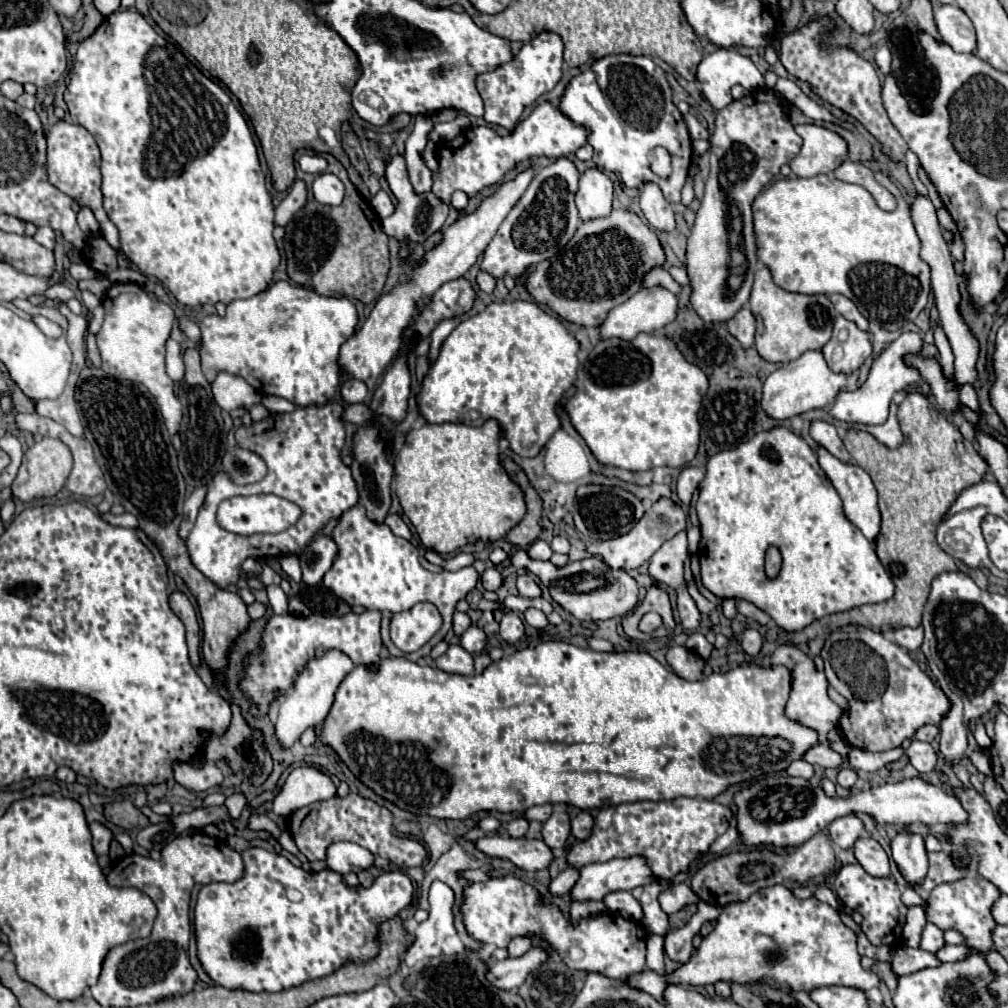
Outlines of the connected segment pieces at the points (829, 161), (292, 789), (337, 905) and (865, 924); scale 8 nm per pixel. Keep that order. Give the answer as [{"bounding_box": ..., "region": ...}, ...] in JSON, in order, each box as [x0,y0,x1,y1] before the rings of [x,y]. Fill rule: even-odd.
[{"bounding_box":[790,123,848,177],"region":[[[812,123],[796,125],[794,129],[802,137],[802,149],[790,161],[792,173],[798,177],[828,175],[846,161],[848,145],[836,131]]]},{"bounding_box":[272,767,336,815],"region":[[[296,767],[284,781],[280,793],[272,801],[276,815],[290,815],[310,803],[332,799],[336,795],[330,775],[316,767]]]},{"bounding_box":[194,847,414,991],"region":[[[250,847],[240,853],[244,875],[234,883],[210,883],[198,893],[194,909],[194,937],[198,961],[206,975],[220,987],[242,991],[284,991],[306,981],[334,973],[348,957],[364,961],[376,953],[376,929],[380,921],[398,915],[414,897],[412,881],[402,871],[382,873],[372,887],[348,887],[340,873],[324,869],[320,873],[304,871],[292,865],[284,855]],[[286,889],[296,889],[302,901],[290,901]]]},{"bounding_box":[834,863,908,947],"region":[[[854,863],[854,865],[844,865],[836,873],[834,889],[836,889],[838,899],[846,907],[858,911],[864,917],[860,927],[866,933],[866,937],[870,939],[872,945],[882,945],[882,939],[884,939],[884,944],[890,947],[898,945],[897,941],[902,936],[908,909],[900,901],[900,889],[896,887],[896,883],[892,879],[888,879],[888,877],[872,877],[858,863]]]}]

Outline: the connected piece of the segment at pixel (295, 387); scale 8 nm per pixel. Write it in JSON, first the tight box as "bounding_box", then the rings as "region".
{"bounding_box":[198,281,358,407],"region":[[[274,281],[266,291],[228,303],[226,315],[206,315],[200,321],[200,343],[198,351],[202,357],[202,371],[212,383],[220,371],[240,375],[250,387],[262,395],[276,395],[292,401],[298,407],[324,405],[332,399],[340,385],[338,371],[338,351],[340,345],[354,335],[358,325],[358,313],[350,299],[346,297],[324,297],[312,295],[312,289],[302,285],[290,285],[288,281]]]}

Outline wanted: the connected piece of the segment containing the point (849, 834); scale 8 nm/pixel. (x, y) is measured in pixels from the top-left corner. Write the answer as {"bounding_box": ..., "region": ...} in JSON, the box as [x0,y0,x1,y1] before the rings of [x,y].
{"bounding_box":[828,815,864,849],"region":[[[846,815],[846,817],[838,817],[836,821],[832,821],[828,827],[828,833],[830,833],[830,839],[838,847],[848,849],[856,843],[860,835],[864,835],[864,825],[856,815]]]}

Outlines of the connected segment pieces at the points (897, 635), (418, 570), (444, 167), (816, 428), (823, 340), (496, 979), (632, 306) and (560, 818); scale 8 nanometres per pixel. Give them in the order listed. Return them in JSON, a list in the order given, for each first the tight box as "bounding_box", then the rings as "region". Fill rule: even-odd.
[{"bounding_box":[894,627,924,651],"region":[[[902,627],[902,629],[896,629],[894,631],[894,643],[900,645],[902,649],[908,649],[908,651],[914,651],[922,645],[924,641],[924,631],[922,627],[918,629],[912,629],[912,627]]]},{"bounding_box":[322,505,478,661],"region":[[[354,505],[352,509],[344,511],[338,525],[332,531],[332,539],[338,545],[338,555],[330,567],[330,571],[324,573],[322,583],[332,589],[340,599],[344,599],[348,605],[362,605],[366,609],[376,609],[382,611],[382,641],[384,647],[390,651],[392,657],[406,657],[410,661],[422,661],[428,657],[430,649],[444,639],[448,629],[452,629],[452,615],[454,615],[454,605],[464,599],[478,583],[478,571],[474,567],[464,567],[454,573],[448,571],[448,575],[440,573],[430,573],[426,571],[420,561],[418,561],[418,551],[416,547],[402,539],[396,537],[388,525],[380,525],[370,521],[364,515],[362,505]],[[418,601],[430,601],[436,605],[440,611],[444,623],[438,631],[438,635],[432,637],[430,643],[426,643],[418,653],[402,653],[396,649],[396,645],[390,641],[390,619],[398,611],[406,611],[414,607]]]},{"bounding_box":[432,103,586,205],"region":[[[540,103],[530,117],[520,121],[508,135],[498,135],[496,129],[488,125],[474,125],[464,135],[446,141],[440,147],[440,169],[432,173],[434,185],[432,193],[446,205],[450,205],[450,197],[456,189],[462,189],[468,197],[478,195],[482,189],[498,185],[502,177],[512,171],[518,163],[524,163],[532,157],[550,157],[560,159],[574,155],[586,143],[586,133],[578,125],[572,125],[568,117],[564,117],[556,105]]]},{"bounding_box":[810,421,852,463],"region":[[[814,421],[814,423],[810,425],[810,435],[812,435],[812,439],[814,439],[820,447],[824,447],[826,451],[830,451],[830,453],[832,453],[834,457],[838,457],[842,463],[852,463],[850,453],[844,449],[842,439],[838,437],[836,429],[834,429],[830,423],[826,423],[826,421]]]},{"bounding_box":[750,267,838,363],"region":[[[762,267],[754,277],[750,311],[762,327],[762,335],[756,335],[756,351],[770,363],[788,363],[798,359],[804,351],[820,351],[828,343],[834,319],[838,317],[826,295],[802,295],[784,291],[772,281],[772,275],[766,267]]]},{"bounding_box":[486,945,548,991],"region":[[[534,945],[526,955],[518,959],[508,957],[504,961],[492,961],[486,971],[486,979],[490,981],[490,985],[498,989],[512,991],[518,989],[526,981],[528,973],[540,967],[546,959],[548,959],[548,951],[542,949],[540,945]]]},{"bounding_box":[600,287,676,341],"region":[[[660,287],[640,289],[626,303],[614,307],[606,315],[606,321],[600,325],[600,339],[618,337],[624,341],[632,341],[638,333],[660,331],[664,325],[668,325],[668,321],[672,321],[672,317],[676,317],[676,295],[674,293],[668,293],[666,289],[660,289]]]},{"bounding_box":[542,807,570,849],"region":[[[554,807],[550,819],[542,827],[542,839],[552,849],[562,849],[570,837],[570,815],[562,807]]]}]

